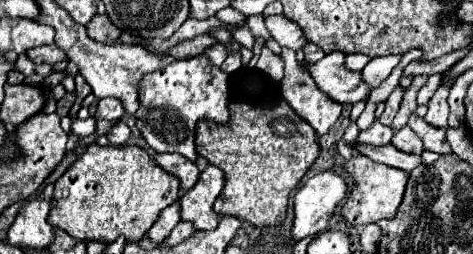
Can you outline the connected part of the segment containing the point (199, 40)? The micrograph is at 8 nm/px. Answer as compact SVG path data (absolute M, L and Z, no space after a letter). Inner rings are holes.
M205 33L205 35L199 35L199 37L195 37L195 39L189 39L189 41L183 41L183 43L175 45L175 47L171 47L167 53L169 53L169 55L173 53L173 57L187 59L187 57L201 55L201 53L203 53L209 45L213 45L213 43L215 43L215 39Z

